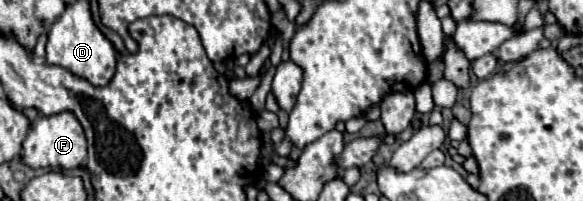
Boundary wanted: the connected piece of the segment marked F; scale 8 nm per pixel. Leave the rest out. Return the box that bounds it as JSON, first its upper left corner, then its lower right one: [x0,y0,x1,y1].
[22,112,86,170]

